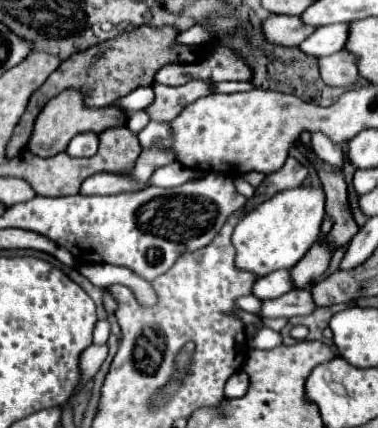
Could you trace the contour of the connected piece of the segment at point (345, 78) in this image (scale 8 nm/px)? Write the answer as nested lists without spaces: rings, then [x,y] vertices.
[[[341,49],[333,55],[319,59],[319,67],[321,67],[321,77],[327,85],[343,87],[359,81],[357,55],[349,53],[347,49]]]

